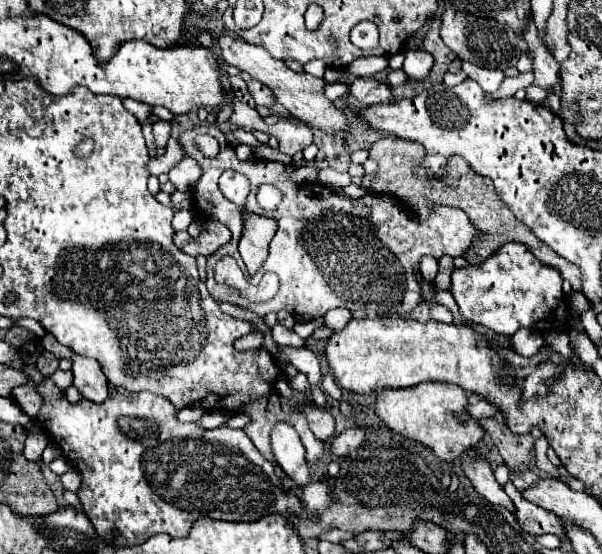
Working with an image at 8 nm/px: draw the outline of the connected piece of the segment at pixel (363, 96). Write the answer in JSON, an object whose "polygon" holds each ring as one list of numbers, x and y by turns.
{"polygon":[[357,77,349,85,349,93,361,103,361,105,375,105,375,103,393,103,395,97,389,89,389,85,371,79,371,77]]}

